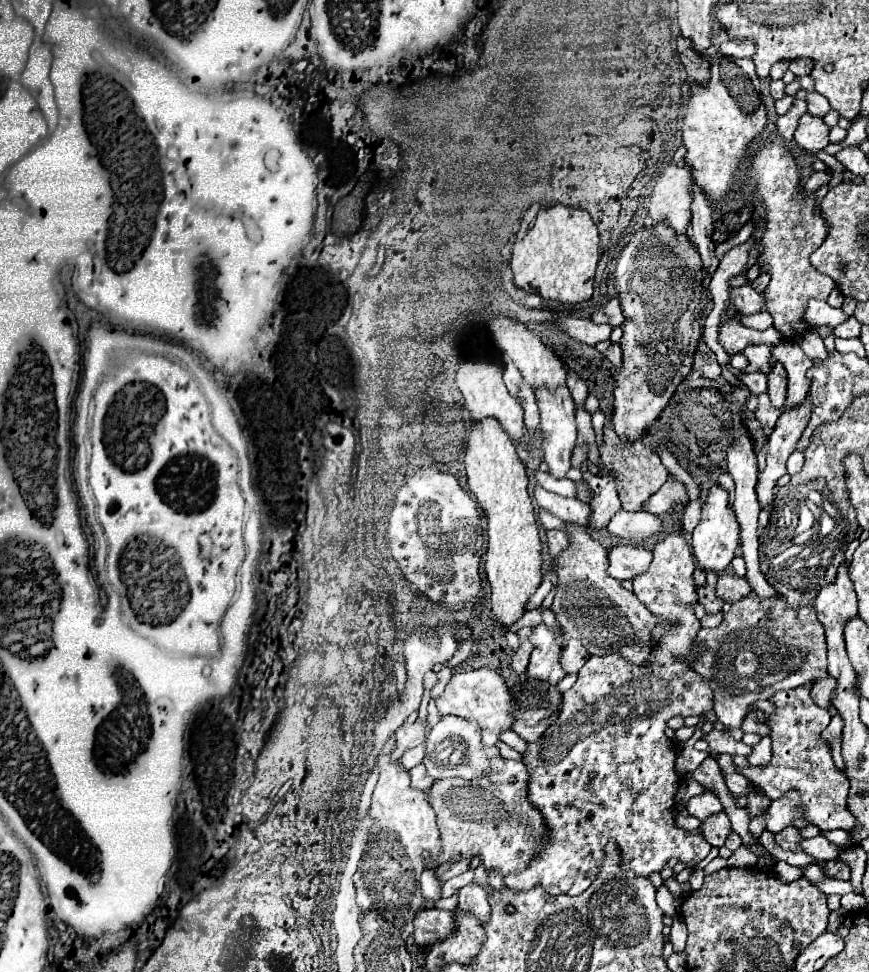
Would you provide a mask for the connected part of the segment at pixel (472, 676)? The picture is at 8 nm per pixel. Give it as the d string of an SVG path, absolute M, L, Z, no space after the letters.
M488 668L454 674L450 682L446 684L444 692L436 698L436 706L442 714L454 714L454 716L462 716L462 718L470 718L478 722L482 732L482 742L486 746L494 746L502 730L510 730L512 726L512 716L508 714L510 702L512 700L510 700L510 692L504 678L498 672Z

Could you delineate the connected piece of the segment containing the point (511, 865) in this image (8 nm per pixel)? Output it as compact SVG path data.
M492 758L490 772L486 774L488 782L482 778L464 780L464 778L446 778L436 780L426 798L436 812L436 824L440 830L442 852L438 858L430 858L426 852L426 868L438 868L448 862L460 862L474 856L482 856L484 868L500 870L502 876L508 872L522 872L530 862L530 852L542 848L538 838L546 836L546 826L536 808L530 808L526 800L526 766L518 760Z

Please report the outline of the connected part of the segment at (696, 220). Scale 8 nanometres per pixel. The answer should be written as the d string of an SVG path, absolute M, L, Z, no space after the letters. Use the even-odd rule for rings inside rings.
M692 186L690 192L692 192L692 220L690 220L690 226L692 226L692 242L698 248L700 256L702 256L704 270L706 270L704 284L708 286L712 274L718 268L718 258L714 256L714 248L716 246L712 242L712 222L714 222L714 218L712 218L710 202L708 202L706 194L702 192L702 188Z

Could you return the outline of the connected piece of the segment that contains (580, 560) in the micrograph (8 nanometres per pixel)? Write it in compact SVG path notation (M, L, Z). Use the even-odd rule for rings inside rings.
M566 522L566 536L570 544L556 558L554 572L558 576L558 584L552 602L552 612L556 614L564 634L568 638L578 638L592 656L618 652L630 664L646 666L650 652L654 650L652 630L656 624L660 624L658 616L650 614L632 592L624 590L618 580L608 576L608 550L600 542L596 542L584 526Z

